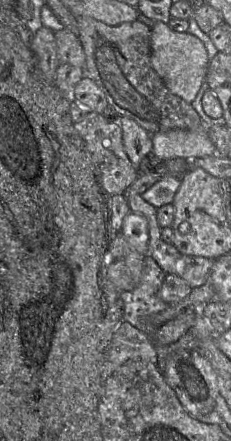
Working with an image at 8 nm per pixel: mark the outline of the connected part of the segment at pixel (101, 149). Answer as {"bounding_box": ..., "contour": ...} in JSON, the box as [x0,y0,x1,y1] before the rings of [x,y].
{"bounding_box":[74,111,138,196],"contour":[[[88,111],[78,122],[74,123],[75,129],[83,139],[89,152],[90,160],[98,171],[99,182],[108,196],[123,194],[138,176],[138,171],[129,160],[122,142],[122,129],[101,114]]]}

